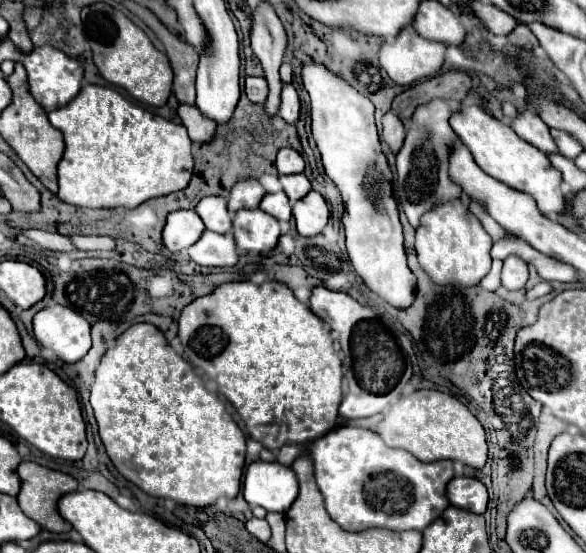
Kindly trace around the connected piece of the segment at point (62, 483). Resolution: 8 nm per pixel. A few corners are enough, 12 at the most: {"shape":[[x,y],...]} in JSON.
{"shape":[[22,463],[20,509],[46,531],[70,531],[56,503],[72,475]]}

